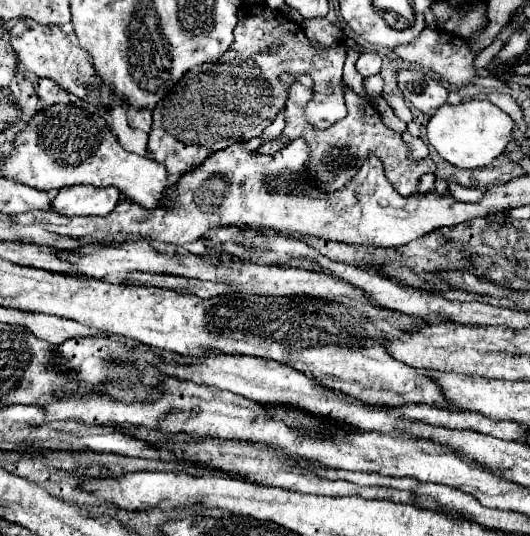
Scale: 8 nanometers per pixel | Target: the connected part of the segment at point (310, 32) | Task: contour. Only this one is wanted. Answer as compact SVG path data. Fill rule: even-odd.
M309 19L305 21L305 35L311 39L311 43L319 47L327 47L341 39L341 29L329 23L327 19L313 19L313 21Z

